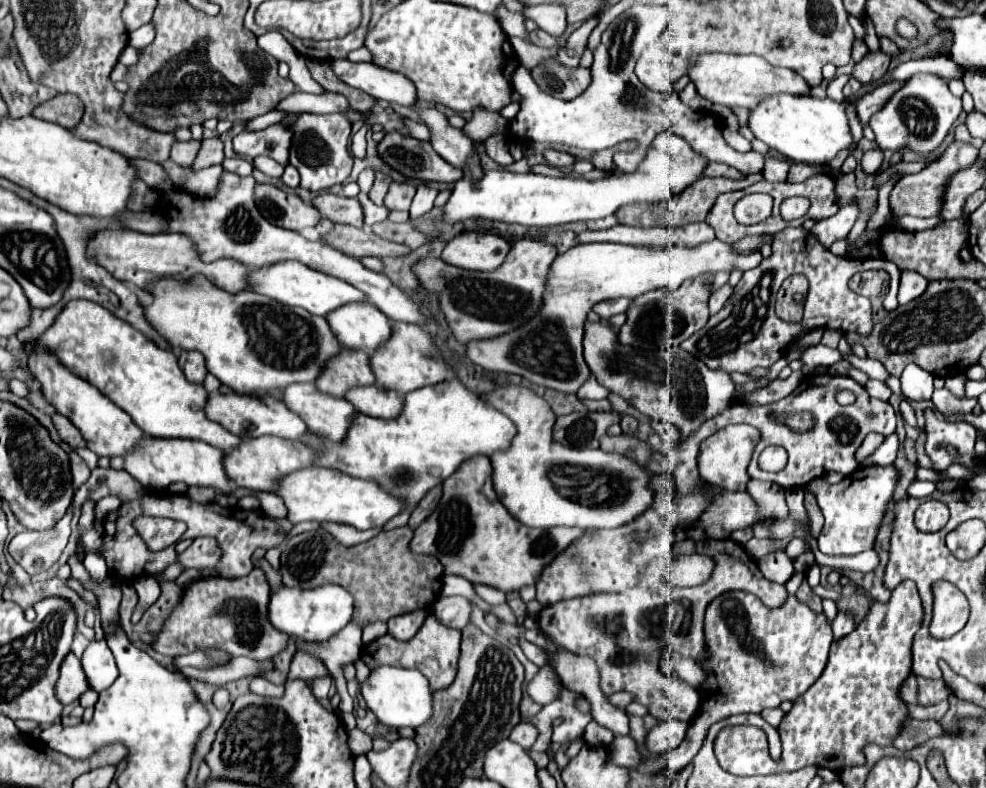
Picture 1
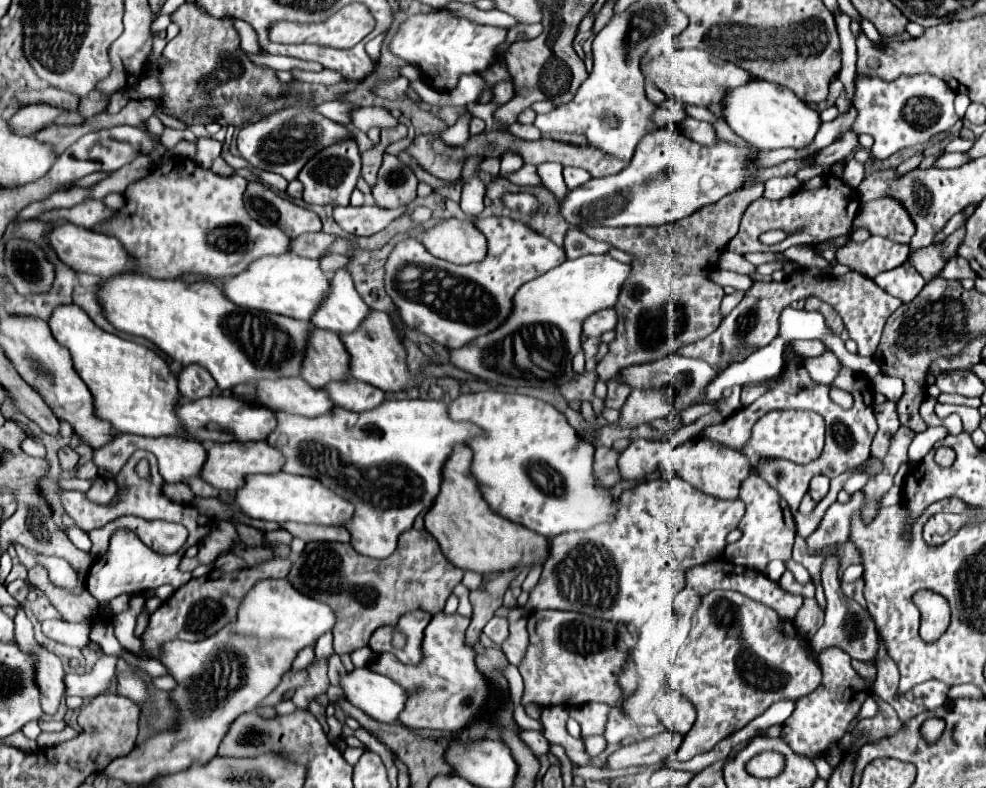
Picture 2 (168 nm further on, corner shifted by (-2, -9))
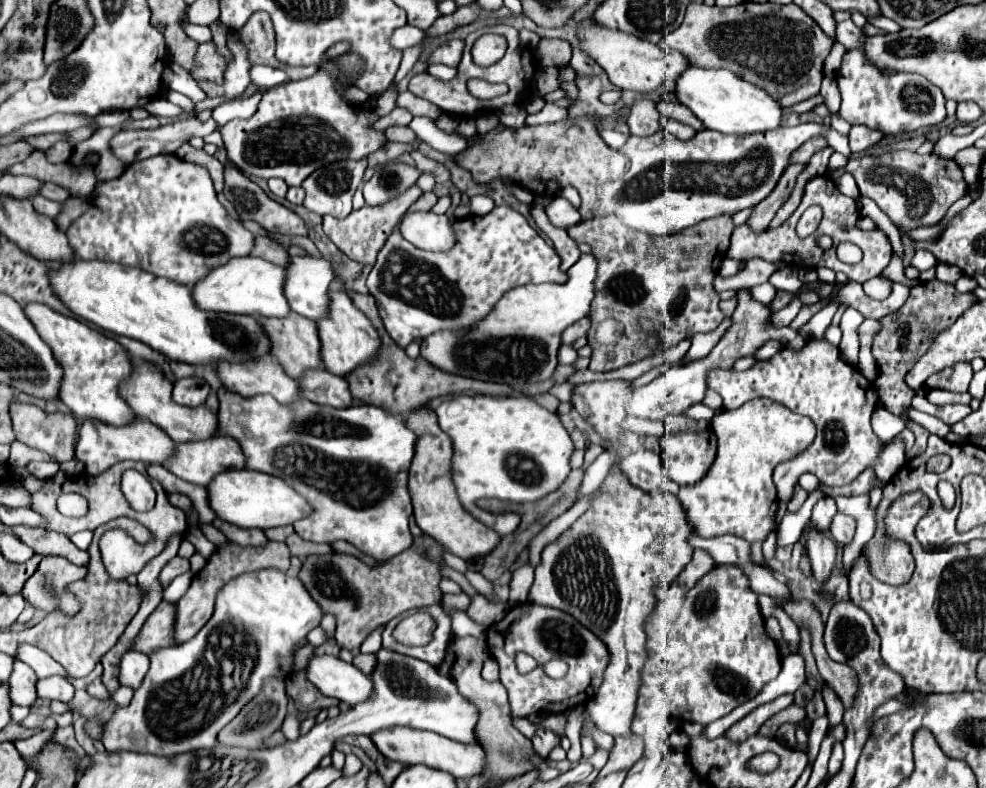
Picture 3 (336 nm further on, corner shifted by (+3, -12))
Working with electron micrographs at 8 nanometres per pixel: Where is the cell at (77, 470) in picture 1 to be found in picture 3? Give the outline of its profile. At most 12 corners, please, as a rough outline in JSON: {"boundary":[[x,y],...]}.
{"boundary":[[10,407],[16,441],[74,459],[74,415]]}

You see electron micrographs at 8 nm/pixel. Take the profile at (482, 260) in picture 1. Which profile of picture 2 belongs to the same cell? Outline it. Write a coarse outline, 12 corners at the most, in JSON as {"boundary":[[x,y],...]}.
{"boundary":[[439,220],[421,242],[453,264],[481,262],[487,240],[475,224]]}

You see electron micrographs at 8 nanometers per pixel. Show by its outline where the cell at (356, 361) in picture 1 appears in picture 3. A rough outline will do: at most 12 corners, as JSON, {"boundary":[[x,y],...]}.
{"boundary":[[290,311],[260,319],[272,357],[298,381],[322,367],[318,329]]}

